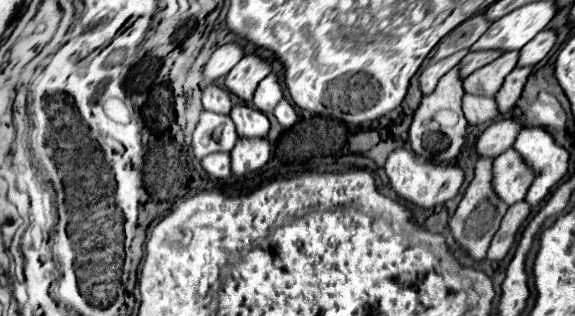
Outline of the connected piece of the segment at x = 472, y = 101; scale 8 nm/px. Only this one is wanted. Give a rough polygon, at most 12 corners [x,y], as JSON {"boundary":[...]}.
{"boundary":[[466,94],[462,110],[470,126],[498,118],[494,98]]}

